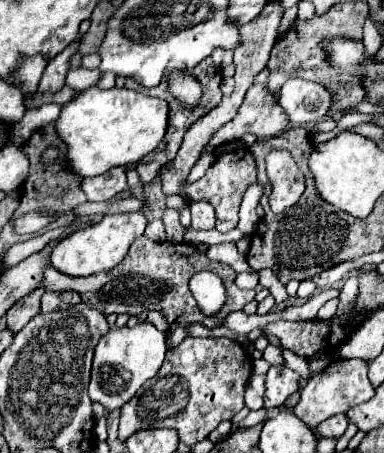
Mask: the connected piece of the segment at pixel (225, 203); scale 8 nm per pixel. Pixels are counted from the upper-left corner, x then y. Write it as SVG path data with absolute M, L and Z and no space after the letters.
M238 147L230 153L222 153L216 157L212 167L204 173L204 177L196 183L188 183L188 195L192 201L208 201L216 209L216 229L226 233L238 225L238 209L242 203L244 189L256 181L256 163L248 147Z

